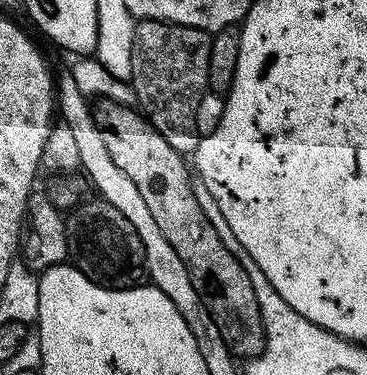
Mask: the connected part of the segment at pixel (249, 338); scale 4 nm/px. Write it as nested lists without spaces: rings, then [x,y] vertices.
[[[114,102],[100,104],[103,105],[96,107],[94,114],[105,138],[105,147],[109,149],[113,162],[117,162],[117,166],[133,181],[133,186],[141,190],[141,198],[149,205],[153,218],[157,218],[157,226],[161,234],[165,234],[169,246],[181,254],[181,262],[185,262],[193,278],[193,286],[197,286],[197,294],[201,294],[209,314],[217,322],[217,330],[221,330],[221,338],[225,338],[231,355],[236,358],[261,355],[267,338],[253,282],[249,282],[249,274],[245,274],[241,262],[237,262],[232,245],[225,239],[224,233],[219,233],[214,222],[207,217],[191,185],[193,172],[188,161],[187,164],[183,161],[186,160],[184,153],[173,150],[173,146],[161,138],[157,129],[151,127],[147,117],[134,107]]]

